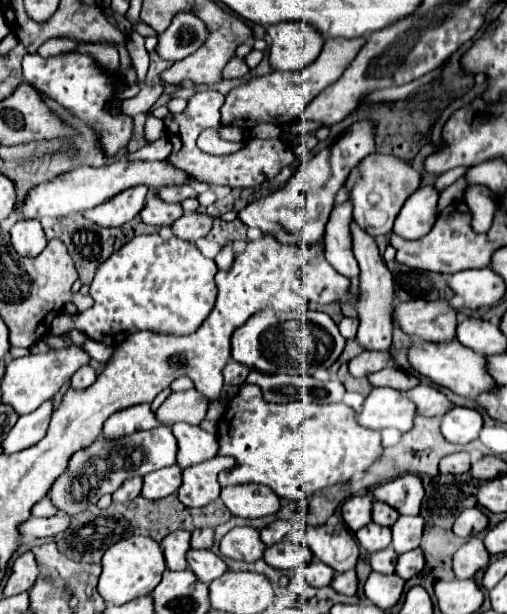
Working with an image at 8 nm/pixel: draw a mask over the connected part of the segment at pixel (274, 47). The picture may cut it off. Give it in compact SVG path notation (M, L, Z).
M280 22L268 28L270 66L274 70L302 70L314 62L324 46L322 34L308 22Z

